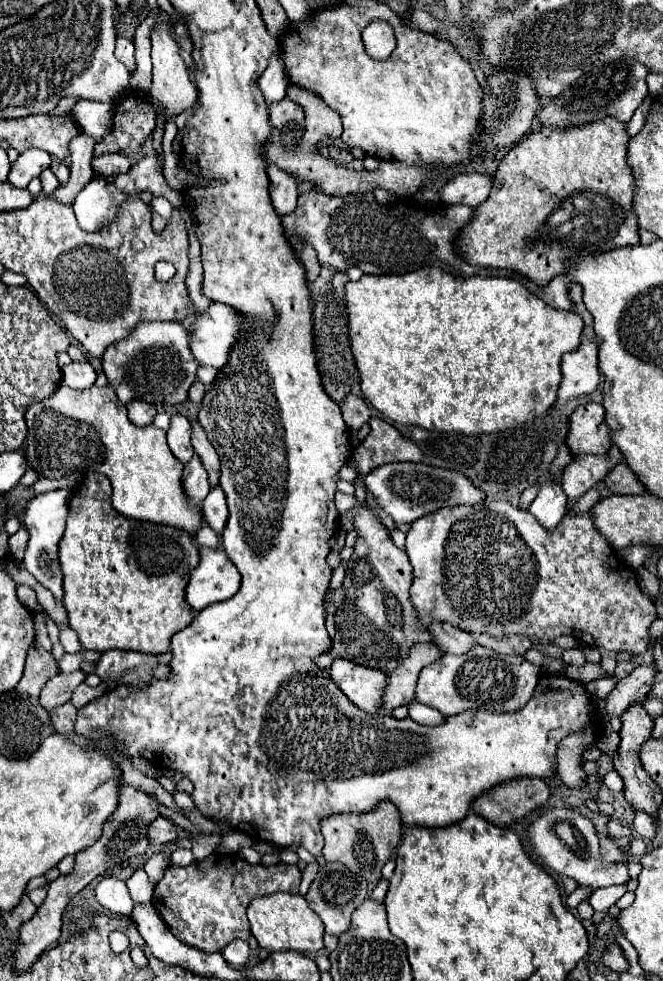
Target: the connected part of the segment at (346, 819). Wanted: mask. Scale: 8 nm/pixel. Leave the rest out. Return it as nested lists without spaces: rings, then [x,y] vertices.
[[[381,802],[377,810],[365,814],[335,814],[321,822],[321,832],[325,836],[323,856],[329,862],[341,862],[351,872],[361,874],[367,882],[377,884],[381,880],[381,868],[391,858],[393,850],[401,840],[401,818],[399,810],[391,802]]]

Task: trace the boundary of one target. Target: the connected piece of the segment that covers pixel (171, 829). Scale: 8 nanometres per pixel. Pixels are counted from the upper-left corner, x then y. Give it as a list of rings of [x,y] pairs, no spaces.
[[[159,816],[155,822],[149,824],[147,836],[149,836],[149,844],[165,846],[165,844],[169,844],[169,842],[173,842],[177,838],[177,830],[175,830],[175,826],[173,826],[173,822],[169,818]]]

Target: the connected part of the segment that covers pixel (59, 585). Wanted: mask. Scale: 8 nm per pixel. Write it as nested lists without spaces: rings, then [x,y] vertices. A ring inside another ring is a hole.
[[[53,490],[39,494],[31,500],[31,504],[25,510],[23,524],[29,528],[31,538],[25,550],[25,568],[35,576],[39,584],[49,588],[57,600],[59,606],[63,606],[63,572],[59,564],[59,540],[65,532],[65,518],[67,518],[67,506],[69,506],[69,490]]]

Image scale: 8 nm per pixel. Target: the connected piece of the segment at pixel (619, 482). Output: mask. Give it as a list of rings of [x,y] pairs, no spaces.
[[[619,462],[613,470],[609,470],[607,476],[603,478],[603,484],[613,494],[645,494],[647,492],[625,462]]]

